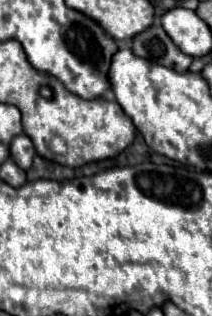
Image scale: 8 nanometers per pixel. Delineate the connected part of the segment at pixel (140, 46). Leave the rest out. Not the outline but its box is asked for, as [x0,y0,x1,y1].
[131,19,191,73]

